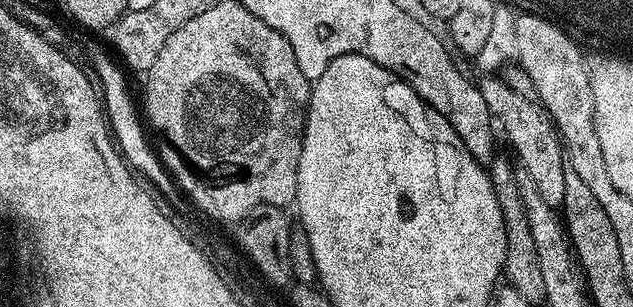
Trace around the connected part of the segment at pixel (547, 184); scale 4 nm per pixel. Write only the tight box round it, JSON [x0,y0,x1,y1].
[477,75,567,207]

